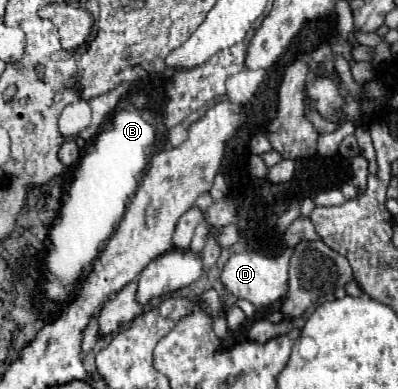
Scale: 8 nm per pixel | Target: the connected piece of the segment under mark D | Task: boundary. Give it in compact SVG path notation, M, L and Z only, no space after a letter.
M234 252L224 264L220 280L232 296L244 298L258 308L272 308L282 302L288 292L288 256L268 258L256 252Z

